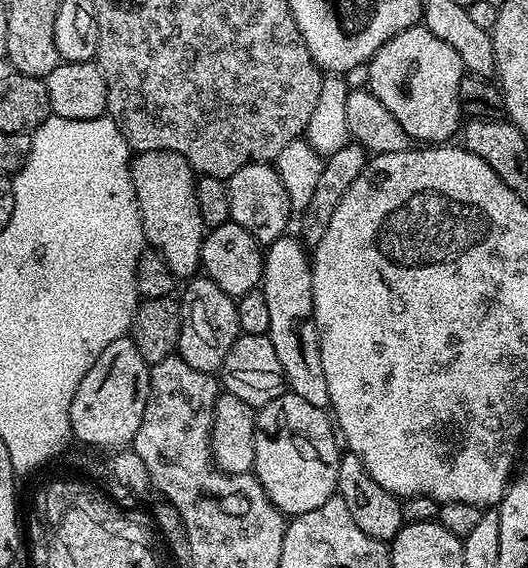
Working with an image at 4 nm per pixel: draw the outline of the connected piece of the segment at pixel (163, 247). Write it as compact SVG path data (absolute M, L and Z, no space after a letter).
M163 150L138 152L131 163L137 205L148 247L165 259L174 276L192 277L201 268L201 243L205 241L207 231L195 198L197 186L193 167L179 154Z

